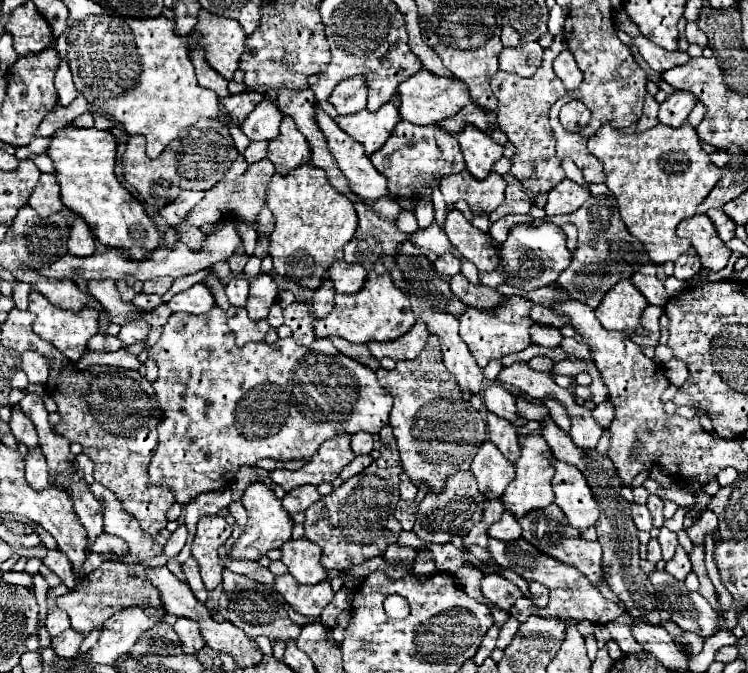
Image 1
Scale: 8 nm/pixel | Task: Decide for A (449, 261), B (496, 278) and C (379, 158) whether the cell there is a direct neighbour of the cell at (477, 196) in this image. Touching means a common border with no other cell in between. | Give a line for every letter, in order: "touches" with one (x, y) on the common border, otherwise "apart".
A: apart
B: apart
C: touches (452, 173)

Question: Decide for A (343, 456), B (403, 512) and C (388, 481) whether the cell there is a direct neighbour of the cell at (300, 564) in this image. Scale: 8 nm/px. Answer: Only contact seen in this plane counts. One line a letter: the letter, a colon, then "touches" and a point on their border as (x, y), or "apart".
A: apart
B: apart
C: touches (320, 550)

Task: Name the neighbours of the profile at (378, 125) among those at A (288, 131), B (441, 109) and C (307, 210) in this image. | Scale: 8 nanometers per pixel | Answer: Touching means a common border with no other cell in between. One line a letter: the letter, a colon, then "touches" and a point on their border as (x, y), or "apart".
A: apart
B: touches (398, 107)
C: apart

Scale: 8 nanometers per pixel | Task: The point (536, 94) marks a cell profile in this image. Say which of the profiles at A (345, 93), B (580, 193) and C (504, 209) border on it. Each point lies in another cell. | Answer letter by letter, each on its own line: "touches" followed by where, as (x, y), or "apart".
A: apart
B: touches (556, 185)
C: touches (525, 189)

